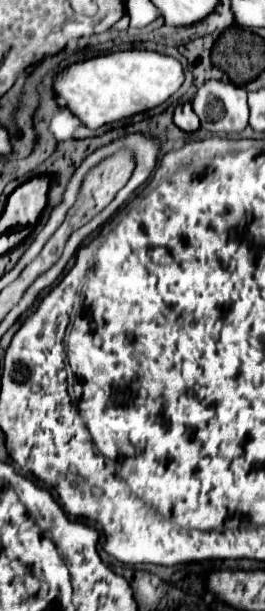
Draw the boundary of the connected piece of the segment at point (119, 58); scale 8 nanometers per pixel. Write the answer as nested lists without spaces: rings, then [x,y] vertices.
[[[129,49],[97,55],[65,67],[53,77],[53,91],[85,127],[99,129],[107,123],[161,105],[181,87],[183,79],[183,69],[177,59],[157,51]]]

